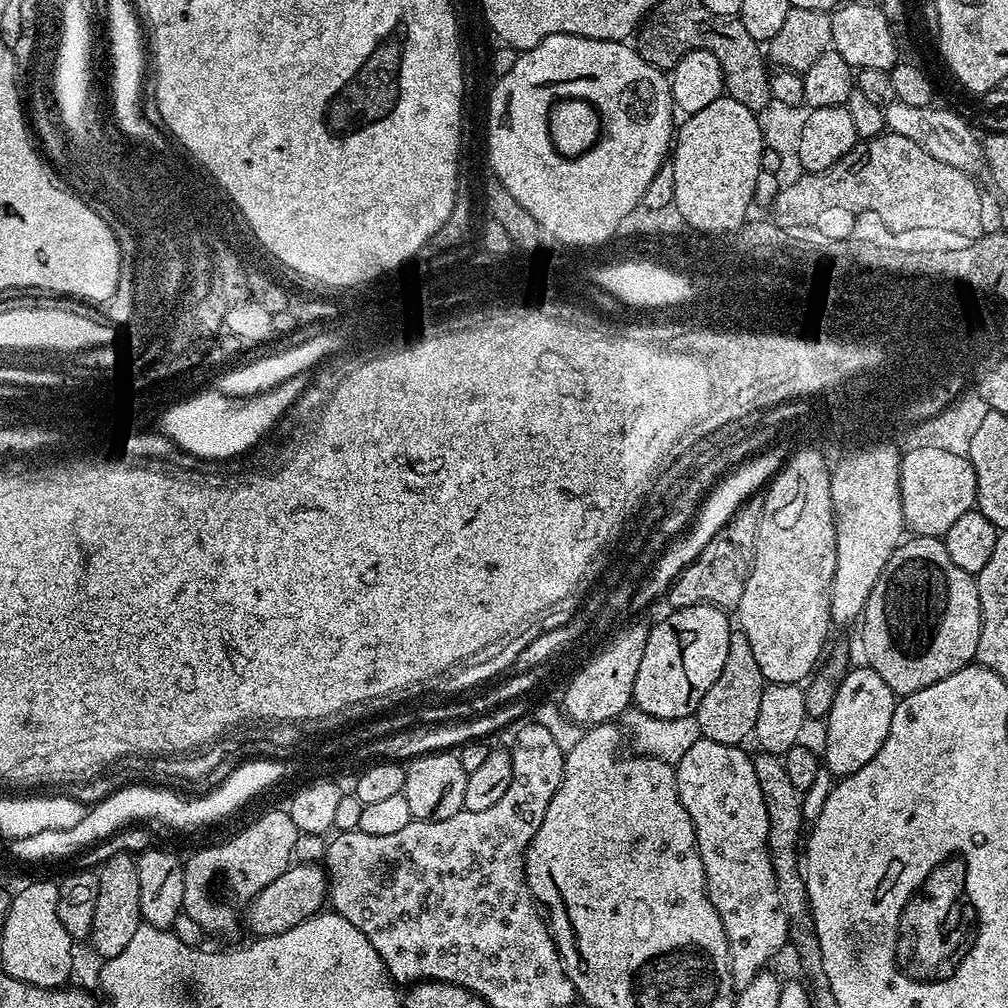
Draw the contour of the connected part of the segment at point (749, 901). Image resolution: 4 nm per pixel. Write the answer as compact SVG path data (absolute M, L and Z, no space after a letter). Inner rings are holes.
M702 738L698 742L694 742L694 746L690 746L690 750L686 750L686 754L682 754L682 758L674 766L676 769L676 785L678 786L680 801L682 802L682 806L686 806L686 814L690 814L692 825L696 831L696 848L700 851L700 857L702 858L704 877L706 878L706 886L708 887L708 897L714 906L714 910L718 912L718 918L722 920L722 926L726 930L728 953L732 955L732 982L740 990L745 988L761 972L771 956L779 954L780 947L783 944L785 947L789 943L786 914L778 902L778 890L774 882L774 870L770 866L770 858L768 857L768 815L766 814L766 802L764 801L762 790L758 786L758 778L754 774L752 756L749 753L744 753L744 750L743 747L734 744L710 742Z

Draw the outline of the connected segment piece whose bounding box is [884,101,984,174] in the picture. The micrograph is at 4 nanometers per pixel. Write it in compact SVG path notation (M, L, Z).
M896 101L884 110L887 131L893 132L894 134L902 134L902 138L910 138L910 142L918 142L918 146L922 146L930 154L934 154L934 158L938 158L938 162L946 162L946 166L954 166L958 170L969 174L975 173L975 168L979 164L981 167L982 161L984 160L981 137L976 137L975 130L958 113L946 108L936 107L937 105L934 104L926 107L909 106L900 101Z

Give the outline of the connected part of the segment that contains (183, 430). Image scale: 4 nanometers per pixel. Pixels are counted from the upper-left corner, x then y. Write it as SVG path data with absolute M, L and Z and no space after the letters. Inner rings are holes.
M213 379L205 392L200 392L197 396L192 396L189 399L187 397L183 401L182 407L171 410L171 423L176 435L176 444L182 444L180 440L188 440L188 442L192 440L194 442L194 456L204 454L206 458L214 458L214 450L236 452L260 436L260 432L282 412L284 404L288 404L292 392L294 390L288 384L270 396L254 398L252 408L237 408L237 400L226 402L224 388L216 379Z

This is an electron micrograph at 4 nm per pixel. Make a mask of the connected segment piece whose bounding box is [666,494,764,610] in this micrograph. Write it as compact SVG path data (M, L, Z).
M757 494L750 497L732 515L730 522L726 522L726 526L722 526L722 530L718 530L718 534L714 534L710 542L706 542L706 550L698 554L694 563L680 571L680 577L668 589L666 601L668 600L669 609L675 610L699 604L713 604L714 607L725 610L739 609L742 590L746 590L746 582L752 569L752 559L756 553L756 531L763 509L763 495Z

